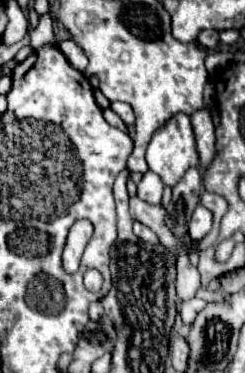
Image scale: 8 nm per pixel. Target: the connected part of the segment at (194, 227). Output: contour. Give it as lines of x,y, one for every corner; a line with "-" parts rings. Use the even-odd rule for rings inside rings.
202,205
196,207
196,211
192,213
192,219
188,223
188,235
192,241
202,239
212,227
212,213
208,209
204,209

